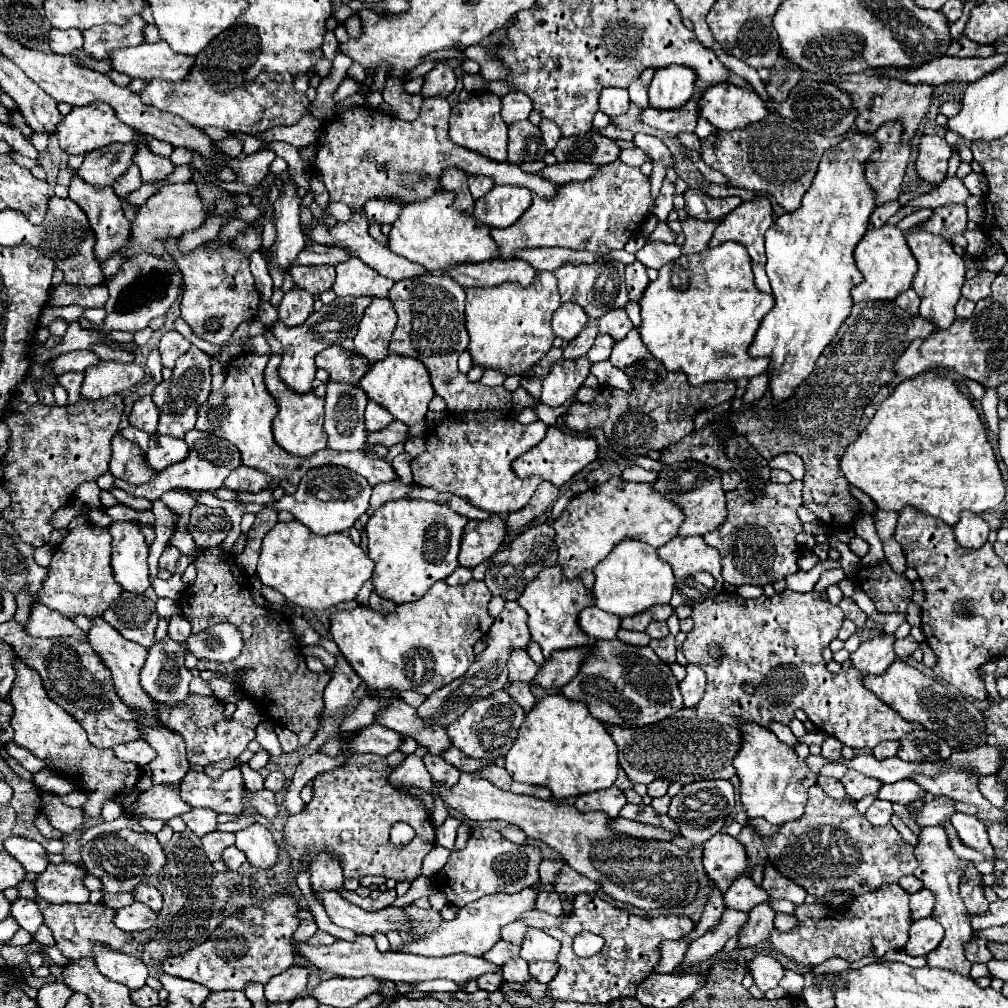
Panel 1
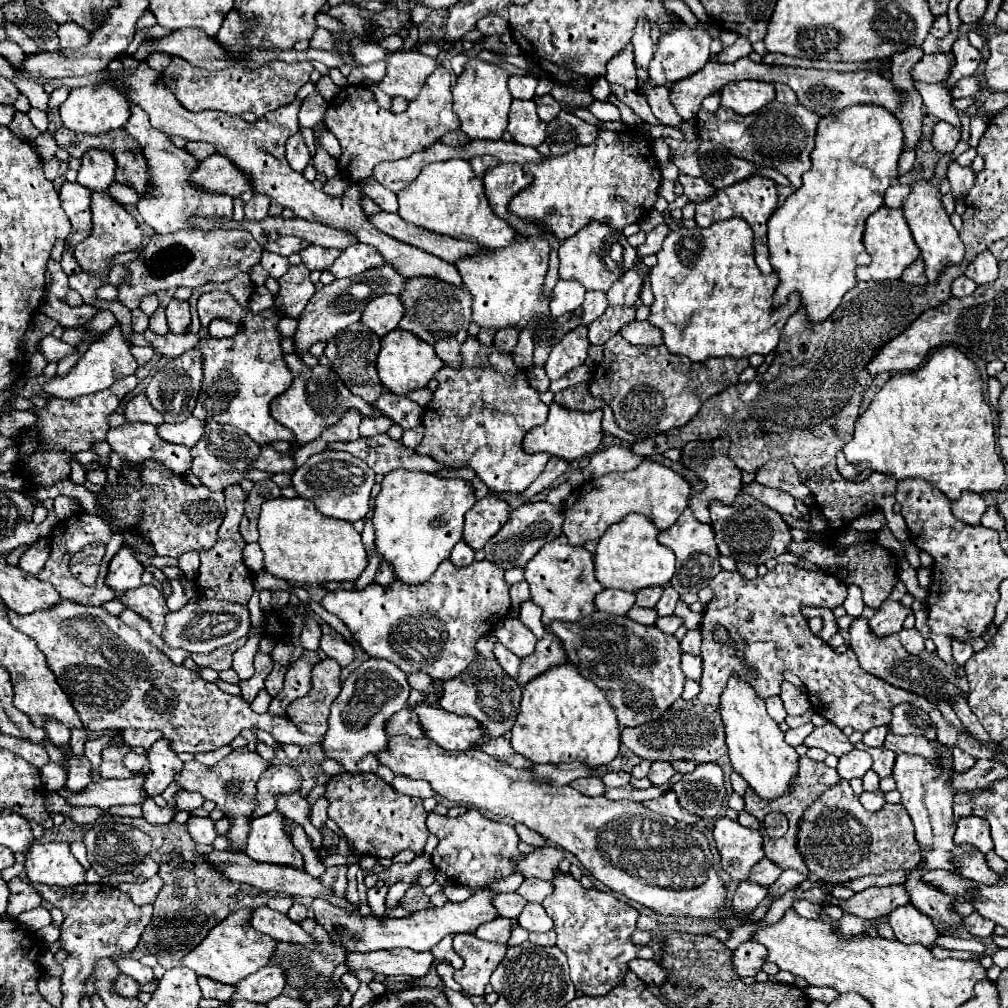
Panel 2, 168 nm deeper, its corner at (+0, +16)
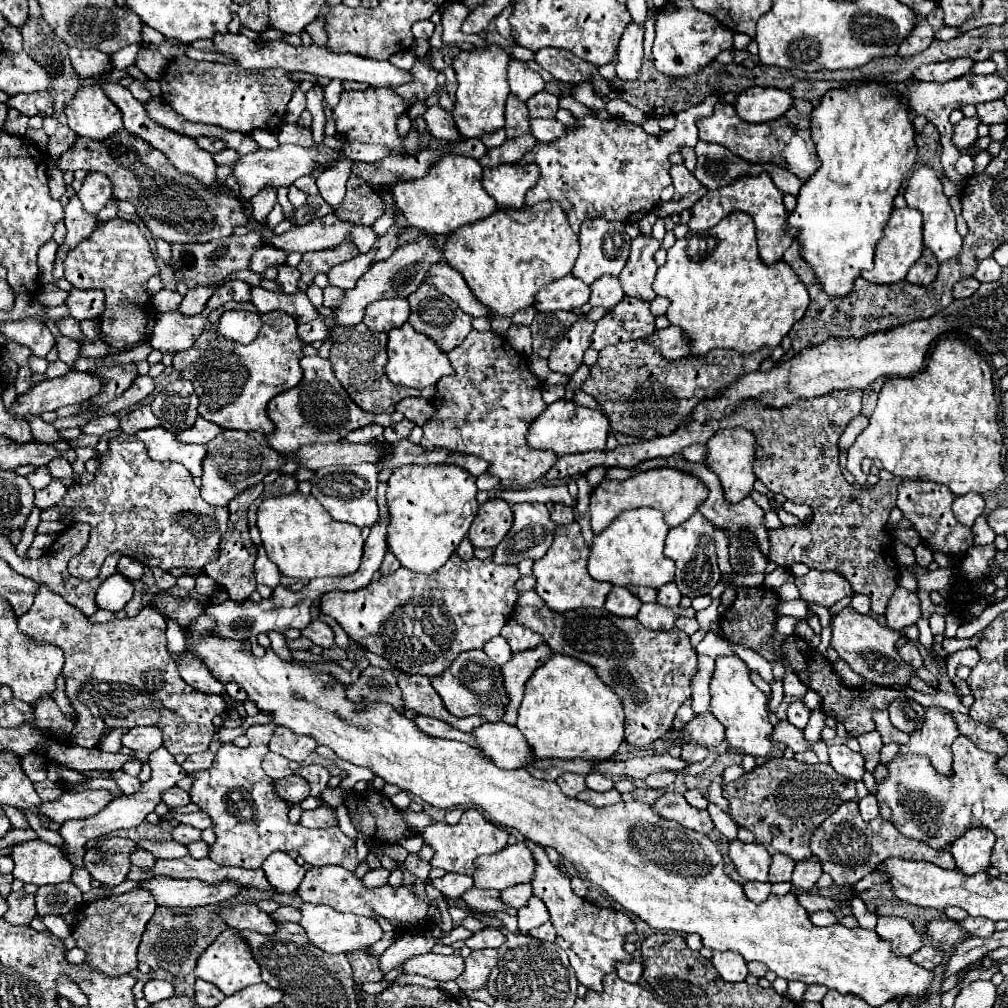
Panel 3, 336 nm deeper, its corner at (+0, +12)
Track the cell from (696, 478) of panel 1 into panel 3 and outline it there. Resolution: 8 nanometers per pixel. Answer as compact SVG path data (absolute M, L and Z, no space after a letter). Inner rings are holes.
M735 428L735 430L719 430L709 442L707 442L707 458L705 466L715 472L721 480L725 500L729 504L741 502L749 492L753 490L753 456L755 456L755 438L749 430L745 428Z

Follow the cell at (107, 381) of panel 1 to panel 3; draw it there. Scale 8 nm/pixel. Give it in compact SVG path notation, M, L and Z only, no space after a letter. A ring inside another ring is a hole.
M69 370L67 376L59 376L53 380L43 380L35 388L31 388L27 394L19 396L17 402L11 408L11 414L23 416L23 414L41 414L51 412L61 406L79 404L83 400L89 400L99 394L99 388L105 384L97 374Z

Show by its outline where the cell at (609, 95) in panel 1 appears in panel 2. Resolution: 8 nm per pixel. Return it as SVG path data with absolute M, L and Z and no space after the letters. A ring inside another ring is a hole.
M633 46L625 48L621 56L613 56L607 64L607 74L605 74L609 84L621 84L627 90L637 88L637 74L635 74L635 62L633 62Z

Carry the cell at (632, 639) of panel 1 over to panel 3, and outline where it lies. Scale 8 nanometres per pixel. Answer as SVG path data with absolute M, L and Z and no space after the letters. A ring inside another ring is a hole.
M643 604L637 614L637 620L641 620L641 624L649 630L670 630L674 627L675 618L694 618L696 613L693 608L667 608L659 604Z

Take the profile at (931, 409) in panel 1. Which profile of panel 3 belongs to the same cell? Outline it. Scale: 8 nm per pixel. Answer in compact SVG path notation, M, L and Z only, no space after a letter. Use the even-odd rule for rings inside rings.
M943 338L939 340L939 344L933 348L931 356L929 356L929 364L923 372L919 372L917 376L911 376L911 378L889 378L881 392L879 392L879 402L877 402L877 408L875 412L871 414L869 418L869 426L857 436L855 444L847 450L847 468L849 472L857 478L859 482L859 468L861 468L861 462L863 458L877 458L883 468L887 472L891 472L893 476L899 476L899 478L925 478L929 482L937 482L937 484L945 484L955 496L965 496L967 492L977 492L977 494L985 494L985 492L993 492L1001 486L1003 478L1005 478L1005 472L1003 472L1003 466L1001 466L1001 448L1003 448L1003 436L999 432L999 426L997 426L997 412L999 412L999 402L995 398L995 386L993 386L993 380L991 380L991 366L967 344L963 342L957 342L957 340L949 340L949 338Z

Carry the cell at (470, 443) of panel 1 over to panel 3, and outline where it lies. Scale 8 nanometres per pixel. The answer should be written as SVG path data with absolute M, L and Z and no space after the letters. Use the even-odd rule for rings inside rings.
M471 330L447 356L455 374L437 382L435 414L423 424L421 446L425 450L447 448L487 460L491 464L487 472L497 476L503 488L527 488L545 476L557 456L527 448L525 442L531 422L547 408L541 398L541 382L527 368L527 358L513 350L505 336L477 330Z

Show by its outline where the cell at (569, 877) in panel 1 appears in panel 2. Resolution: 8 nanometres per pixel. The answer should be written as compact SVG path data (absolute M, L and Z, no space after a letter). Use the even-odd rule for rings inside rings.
M535 848L533 852L529 852L521 864L517 864L515 874L521 874L523 878L539 878L539 880L553 880L555 870L559 868L559 862L563 860L563 852L559 848Z

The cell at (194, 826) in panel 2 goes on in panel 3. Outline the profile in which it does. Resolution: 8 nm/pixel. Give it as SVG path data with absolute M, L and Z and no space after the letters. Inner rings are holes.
M179 824L177 828L173 828L173 840L181 842L181 844L191 844L201 840L201 830L189 824Z

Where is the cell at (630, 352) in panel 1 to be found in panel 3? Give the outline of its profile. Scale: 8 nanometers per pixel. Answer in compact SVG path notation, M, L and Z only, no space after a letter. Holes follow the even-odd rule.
M667 326L663 330L655 330L653 334L643 338L647 344L655 346L667 360L677 360L689 354L689 342L683 338L677 326Z

